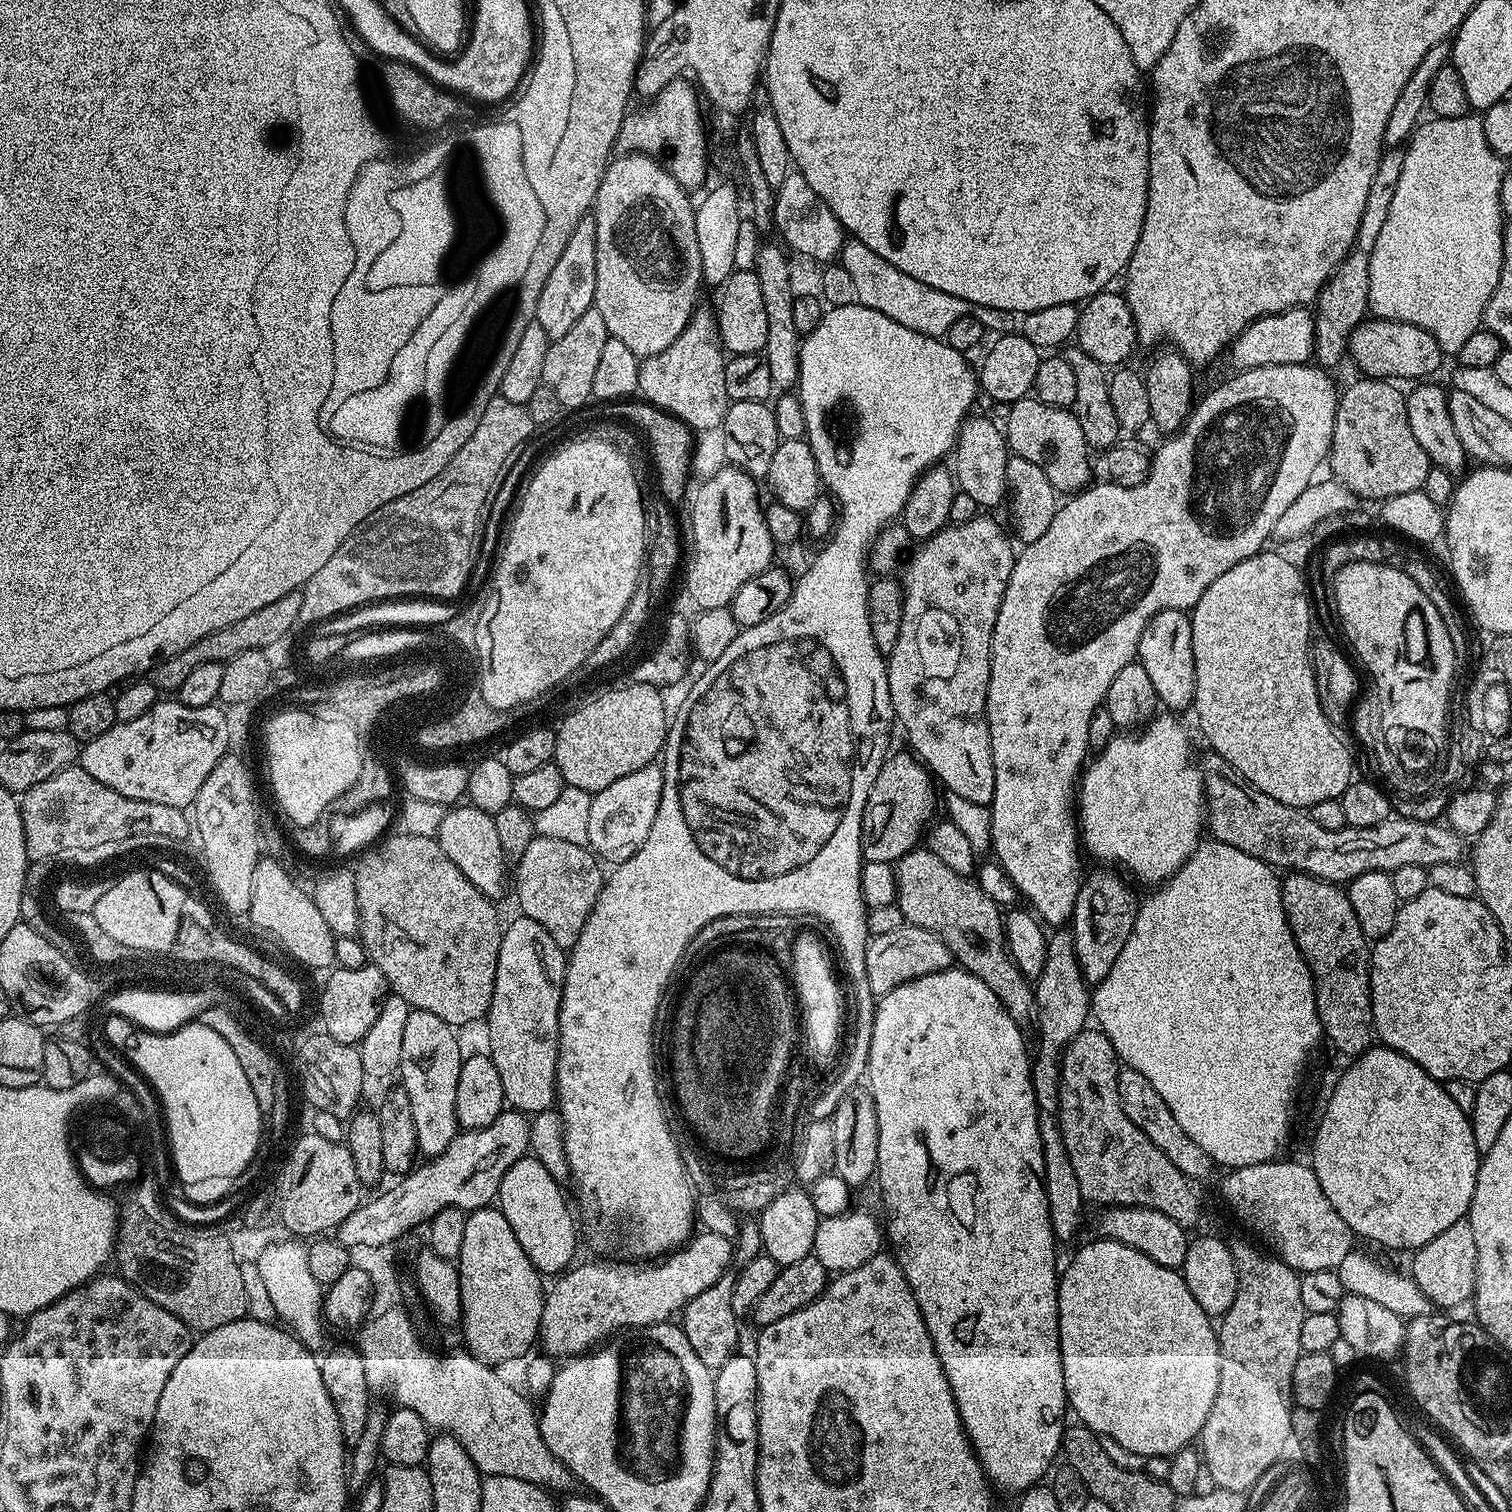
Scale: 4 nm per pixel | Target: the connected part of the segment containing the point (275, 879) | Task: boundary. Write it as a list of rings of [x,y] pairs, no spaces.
[[[261,858],[254,870],[254,894],[250,898],[247,919],[252,919],[264,932],[269,932],[294,959],[308,968],[328,970],[336,964],[334,946],[336,937],[330,926],[326,926],[318,906],[314,906],[311,895],[303,892],[292,881],[290,873],[281,861]]]

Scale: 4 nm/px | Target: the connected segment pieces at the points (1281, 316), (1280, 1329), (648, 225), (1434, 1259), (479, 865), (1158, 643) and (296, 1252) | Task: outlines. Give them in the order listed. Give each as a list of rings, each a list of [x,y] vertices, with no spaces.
[[[1311,307],[1291,308],[1285,312],[1275,312],[1273,316],[1263,316],[1246,326],[1237,340],[1230,345],[1233,369],[1243,370],[1258,366],[1294,366],[1306,364],[1313,359],[1316,350],[1316,317]]]
[[[1240,1240],[1237,1244],[1231,1245],[1232,1257],[1238,1270],[1238,1290],[1234,1294],[1234,1302],[1230,1310],[1222,1317],[1218,1324],[1218,1335],[1220,1338],[1220,1377],[1218,1378],[1218,1398],[1214,1398],[1214,1406],[1210,1406],[1210,1418],[1206,1418],[1206,1426],[1201,1430],[1198,1437],[1198,1451],[1202,1457],[1202,1462],[1211,1471],[1217,1489],[1221,1492],[1243,1492],[1251,1493],[1250,1490],[1275,1466],[1281,1463],[1287,1436],[1291,1432],[1291,1418],[1294,1411],[1294,1401],[1292,1399],[1292,1379],[1294,1378],[1294,1365],[1300,1357],[1300,1336],[1302,1331],[1302,1318],[1305,1310],[1302,1306],[1302,1286],[1298,1272],[1275,1255],[1259,1252],[1252,1244]]]
[[[638,152],[617,155],[609,163],[602,182],[598,186],[598,194],[594,205],[594,219],[596,221],[596,298],[594,306],[598,310],[598,314],[602,314],[602,319],[606,321],[606,330],[609,337],[630,346],[630,350],[637,358],[662,354],[662,350],[670,347],[674,342],[674,338],[678,338],[678,334],[682,334],[682,330],[686,330],[692,313],[698,307],[696,299],[700,296],[703,281],[702,255],[701,251],[698,250],[697,231],[695,230],[696,209],[693,202],[688,201],[688,196],[689,193],[686,189],[668,173],[668,169],[664,167],[659,159],[642,156]]]
[[[1467,1218],[1454,1222],[1454,1226],[1449,1226],[1447,1230],[1442,1230],[1438,1238],[1430,1238],[1426,1246],[1415,1249],[1412,1260],[1410,1275],[1412,1280],[1426,1294],[1426,1298],[1437,1309],[1456,1308],[1459,1304],[1467,1305],[1472,1299],[1472,1294],[1476,1290],[1476,1263],[1478,1262],[1478,1250],[1474,1247],[1474,1233],[1470,1231],[1470,1222]]]
[[[452,806],[445,811],[440,829],[435,834],[446,858],[474,882],[479,892],[489,898],[497,898],[504,892],[504,865],[506,859],[498,842],[493,813],[483,812],[471,806]]]
[[[1171,608],[1162,610],[1150,618],[1146,630],[1142,630],[1138,662],[1150,677],[1154,694],[1161,705],[1168,708],[1184,708],[1196,698],[1194,674],[1194,650],[1192,649],[1192,622],[1187,611]]]
[[[287,1238],[266,1246],[266,1250],[254,1263],[258,1266],[258,1274],[262,1274],[262,1283],[265,1284],[266,1291],[270,1293],[270,1302],[274,1302],[277,1317],[281,1321],[285,1320],[283,1323],[290,1329],[291,1335],[295,1336],[309,1352],[319,1353],[325,1347],[323,1346],[324,1330],[326,1331],[325,1293],[322,1291],[322,1285],[310,1271],[307,1247],[299,1239]]]

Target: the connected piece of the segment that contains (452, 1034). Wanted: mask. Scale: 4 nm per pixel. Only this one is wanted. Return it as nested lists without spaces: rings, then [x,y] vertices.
[[[426,1010],[409,1011],[406,1018],[406,1034],[402,1037],[399,1083],[410,1094],[410,1106],[414,1110],[416,1147],[425,1157],[442,1154],[456,1137],[456,1091],[462,1063],[462,1051],[456,1041],[457,1029],[442,1022]]]

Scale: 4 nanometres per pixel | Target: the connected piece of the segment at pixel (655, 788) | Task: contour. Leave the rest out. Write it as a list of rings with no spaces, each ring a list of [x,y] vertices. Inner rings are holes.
[[[656,764],[626,774],[610,783],[605,790],[593,793],[588,817],[589,849],[603,862],[615,866],[628,861],[642,846],[661,801],[664,771]]]

